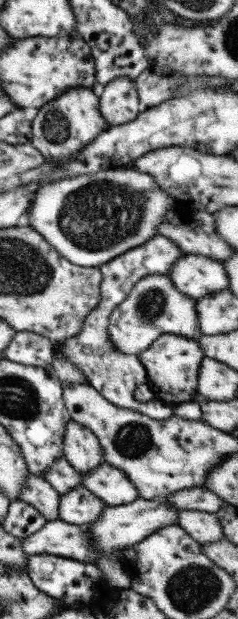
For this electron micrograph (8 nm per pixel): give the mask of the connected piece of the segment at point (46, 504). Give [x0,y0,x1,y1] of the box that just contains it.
[18,473,60,520]

